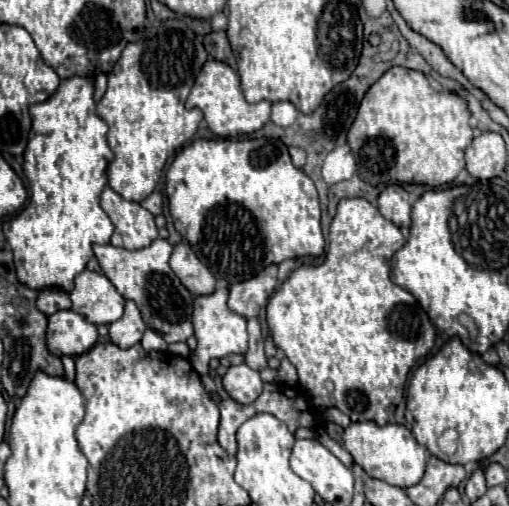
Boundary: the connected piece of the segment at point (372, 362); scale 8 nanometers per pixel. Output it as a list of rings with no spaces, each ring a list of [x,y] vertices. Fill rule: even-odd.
[[[344,197],[338,203],[338,211],[336,217],[332,219],[330,225],[330,245],[328,245],[328,253],[324,255],[324,261],[318,265],[302,265],[298,269],[294,269],[290,273],[290,277],[280,285],[280,289],[274,293],[274,297],[268,301],[268,313],[266,313],[266,321],[270,327],[270,333],[274,337],[276,347],[280,347],[286,357],[290,359],[290,363],[298,369],[298,377],[300,377],[300,387],[306,395],[306,399],[310,401],[310,405],[318,411],[324,411],[328,407],[336,407],[342,413],[346,413],[352,421],[378,421],[378,409],[380,409],[380,389],[382,389],[382,425],[388,423],[388,419],[394,415],[396,405],[404,399],[404,387],[406,387],[406,379],[410,373],[410,367],[416,365],[416,361],[420,357],[424,357],[432,345],[434,345],[434,337],[436,337],[436,329],[430,323],[426,311],[420,307],[420,303],[414,299],[414,295],[402,287],[398,287],[396,283],[392,283],[390,279],[390,259],[392,255],[406,243],[402,231],[388,219],[384,219],[380,215],[380,211],[366,201],[364,197]]]

